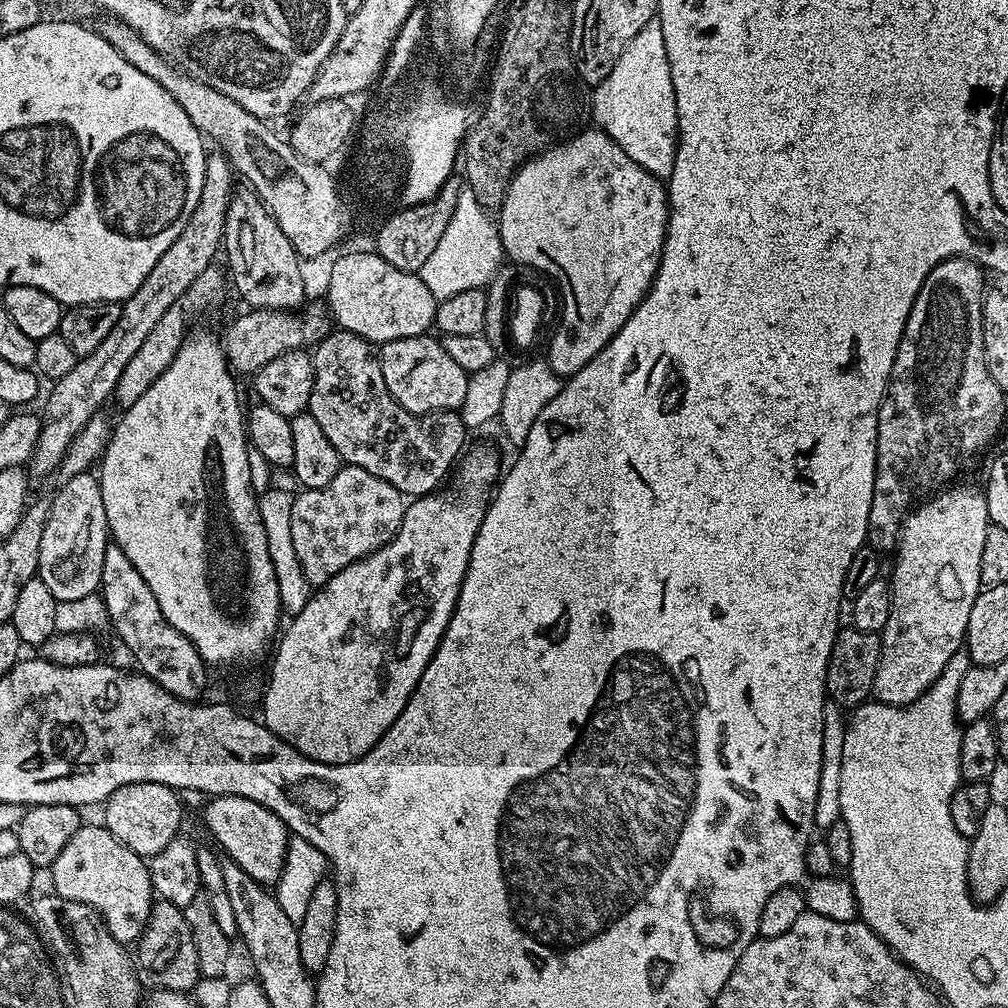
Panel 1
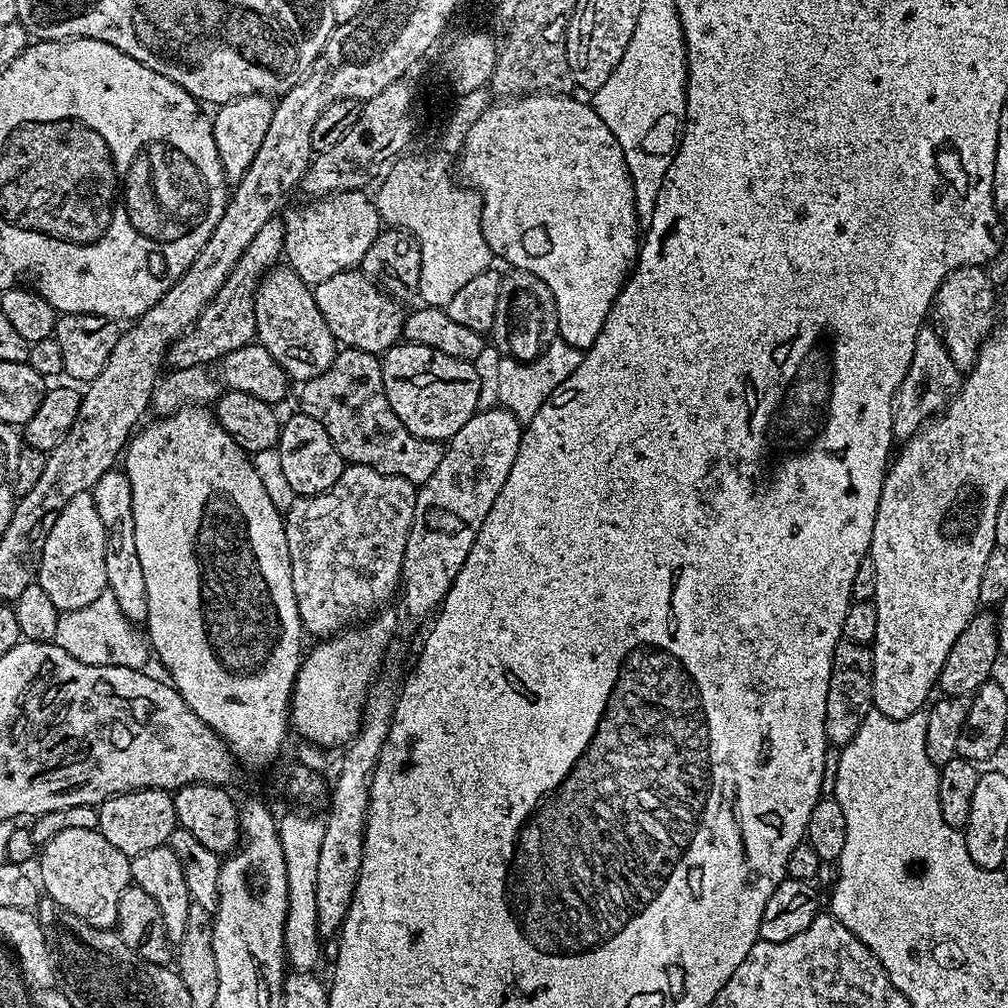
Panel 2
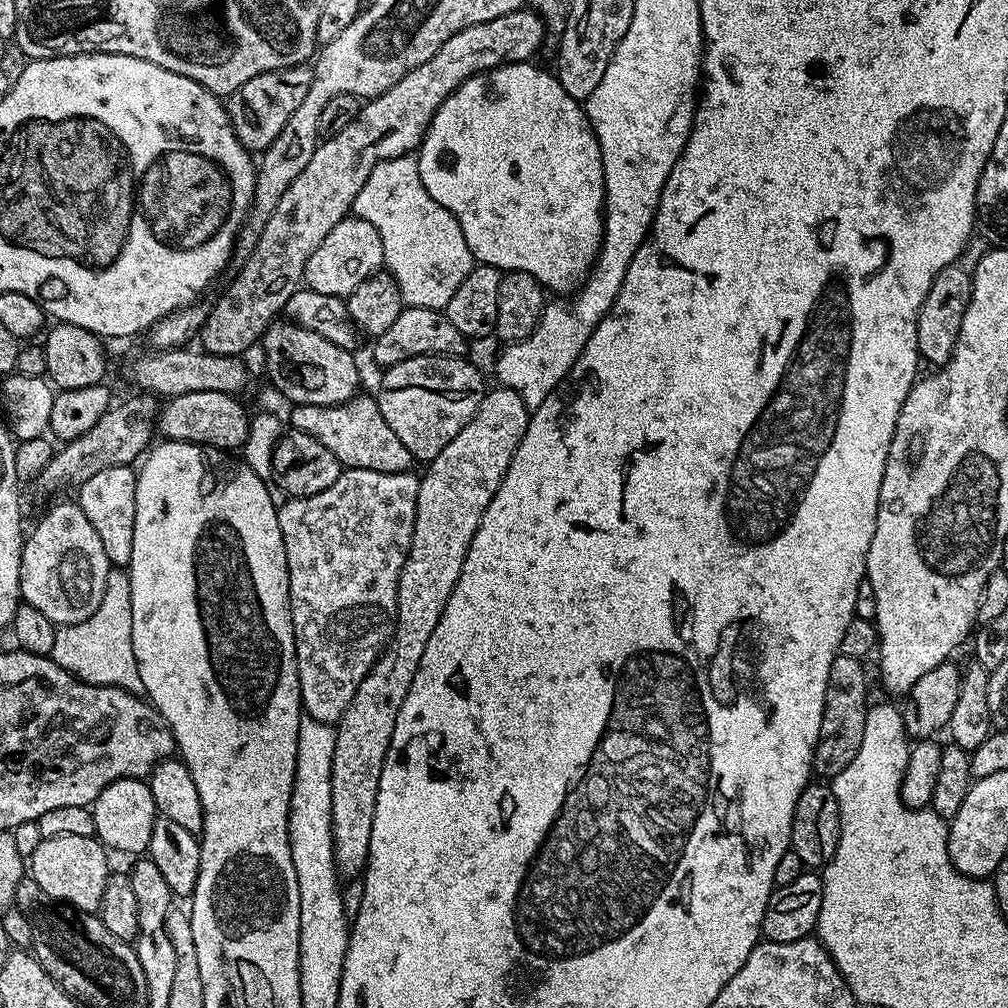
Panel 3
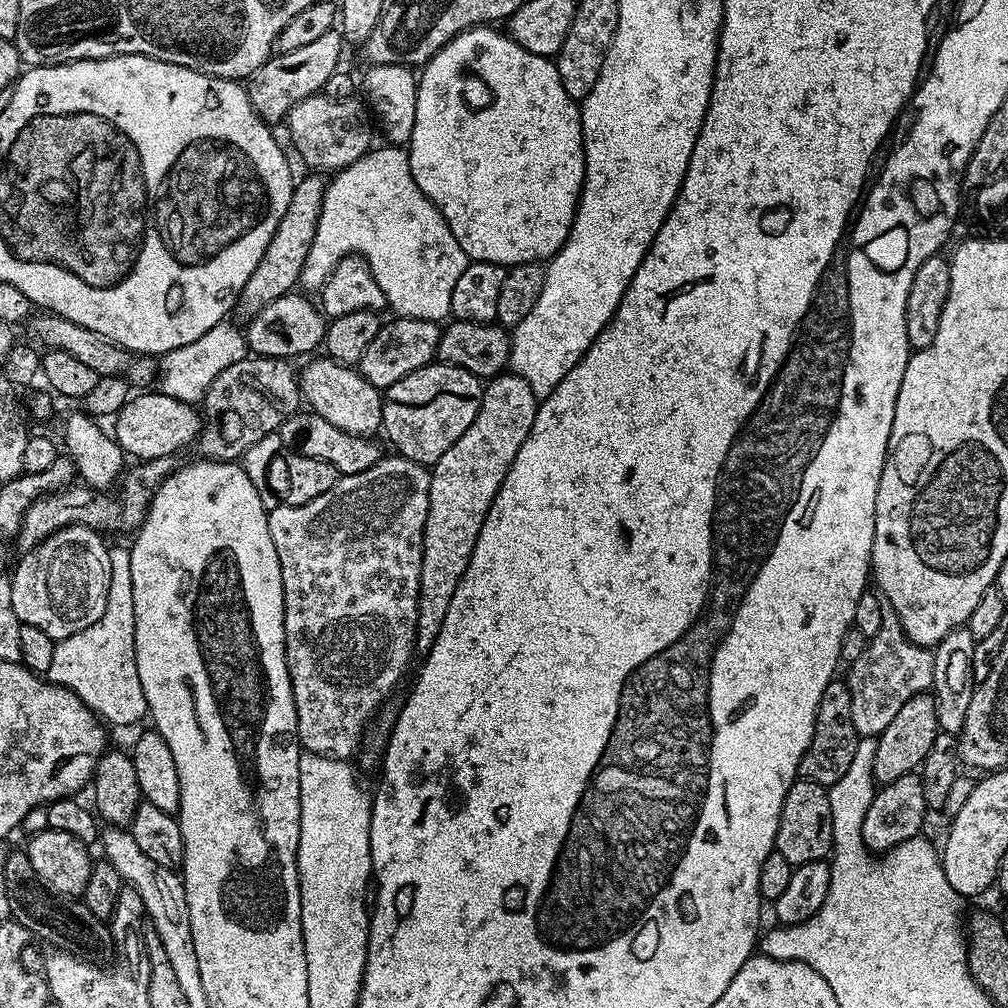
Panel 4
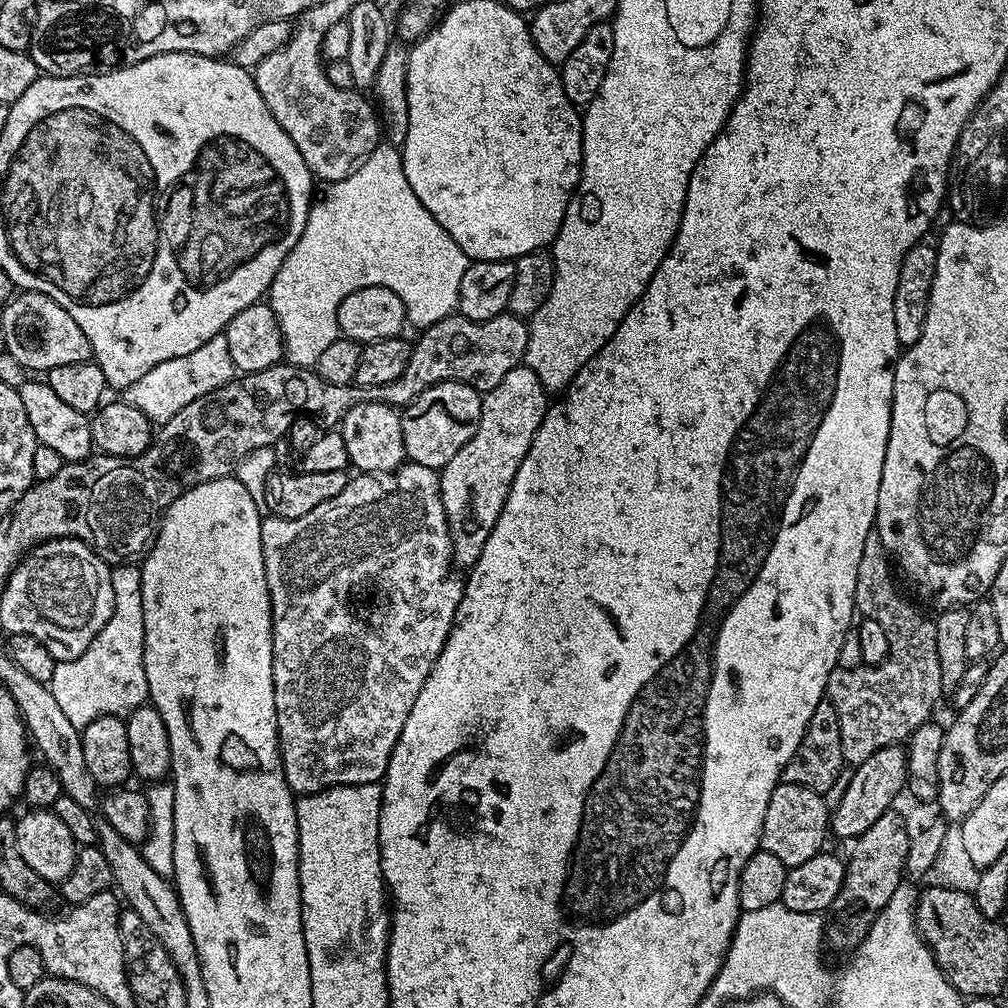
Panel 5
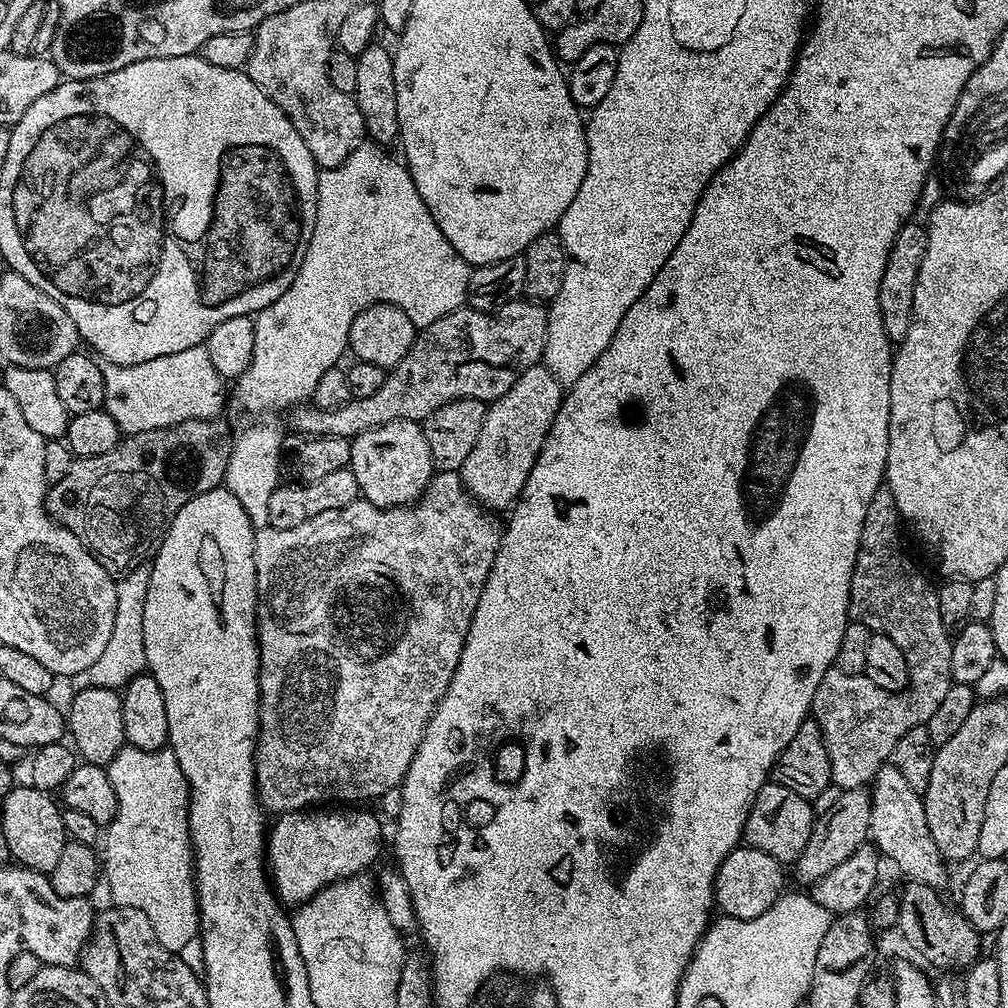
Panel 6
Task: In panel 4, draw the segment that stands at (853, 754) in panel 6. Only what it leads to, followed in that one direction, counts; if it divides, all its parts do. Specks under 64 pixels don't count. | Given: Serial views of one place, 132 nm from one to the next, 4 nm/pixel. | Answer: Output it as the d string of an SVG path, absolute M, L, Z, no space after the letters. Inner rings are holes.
M885 606L882 610L882 627L878 634L874 634L868 644L858 654L856 660L851 661L852 668L846 675L846 683L850 690L850 714L854 722L854 730L859 732L861 737L876 738L886 726L890 726L890 721L898 715L898 710L910 702L910 698L927 693L932 686L934 678L934 662L932 652L927 648L920 648L909 640L908 635L902 630L898 614L890 606Z

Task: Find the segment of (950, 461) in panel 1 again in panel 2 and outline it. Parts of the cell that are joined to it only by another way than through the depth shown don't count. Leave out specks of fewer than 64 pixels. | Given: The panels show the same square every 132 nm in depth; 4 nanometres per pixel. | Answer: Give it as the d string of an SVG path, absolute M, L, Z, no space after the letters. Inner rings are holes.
M931 326L921 328L914 342L914 358L906 378L902 378L900 388L892 406L892 435L897 441L907 442L919 432L929 419L943 413L950 401L962 387L962 372L950 358L943 339L937 329Z

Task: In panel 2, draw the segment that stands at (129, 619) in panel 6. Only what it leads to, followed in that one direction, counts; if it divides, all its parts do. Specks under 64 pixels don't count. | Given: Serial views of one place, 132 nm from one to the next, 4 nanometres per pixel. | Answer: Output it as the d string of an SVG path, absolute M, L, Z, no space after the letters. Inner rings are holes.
M107 590L98 594L90 606L61 612L54 643L62 646L66 654L78 658L78 662L86 662L90 666L126 666L141 670L149 667L150 645L145 633L129 622L126 614L122 614L122 606L118 606L118 598Z

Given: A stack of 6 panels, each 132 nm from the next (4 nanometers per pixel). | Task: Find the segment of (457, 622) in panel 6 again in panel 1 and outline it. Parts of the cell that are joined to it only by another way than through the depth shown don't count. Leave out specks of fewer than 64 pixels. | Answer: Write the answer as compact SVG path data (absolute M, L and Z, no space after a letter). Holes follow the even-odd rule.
M353 464L341 467L340 473L325 488L309 488L301 491L293 502L293 514L290 516L291 537L294 542L294 553L304 571L308 583L322 586L338 570L350 566L356 560L362 560L383 544L390 543L396 531L402 526L402 518L406 507L406 497L390 482L382 482L382 478L374 478L370 470L362 470Z

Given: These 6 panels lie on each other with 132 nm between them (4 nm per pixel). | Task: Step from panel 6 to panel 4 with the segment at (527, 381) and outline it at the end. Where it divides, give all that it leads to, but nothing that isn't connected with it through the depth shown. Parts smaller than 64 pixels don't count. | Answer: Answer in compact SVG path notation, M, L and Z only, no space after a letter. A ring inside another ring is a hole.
M515 374L493 376L484 384L484 397L480 403L474 422L438 458L438 462L430 468L430 506L426 514L426 530L424 531L424 553L422 554L422 574L420 575L420 597L418 598L418 622L416 623L416 652L427 654L432 643L438 638L438 630L442 630L442 622L446 618L446 610L450 610L450 598L454 598L454 590L458 590L458 582L462 574L466 574L466 566L470 554L474 554L474 546L478 542L478 534L482 530L484 515L490 510L522 442L530 434L530 426L534 426L534 418L538 401L530 385Z

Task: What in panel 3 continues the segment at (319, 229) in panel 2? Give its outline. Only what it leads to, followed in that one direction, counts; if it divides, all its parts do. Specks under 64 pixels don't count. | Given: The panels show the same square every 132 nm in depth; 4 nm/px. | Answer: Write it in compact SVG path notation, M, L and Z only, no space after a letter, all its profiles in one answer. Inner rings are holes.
M345 218L322 238L322 242L304 266L303 283L318 294L330 294L346 298L355 288L362 286L367 276L375 275L384 268L382 238L370 222L359 218Z

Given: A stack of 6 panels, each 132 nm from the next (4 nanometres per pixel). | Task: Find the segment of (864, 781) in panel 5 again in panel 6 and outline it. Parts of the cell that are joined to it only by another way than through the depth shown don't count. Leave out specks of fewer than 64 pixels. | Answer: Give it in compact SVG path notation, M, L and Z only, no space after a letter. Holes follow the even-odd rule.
M867 787L846 788L839 795L840 797L829 806L828 813L813 823L810 842L806 842L806 850L802 850L802 854L794 861L796 876L805 886L811 886L818 878L830 874L834 866L846 862L846 858L850 858L850 854L858 851L869 839L871 791Z

